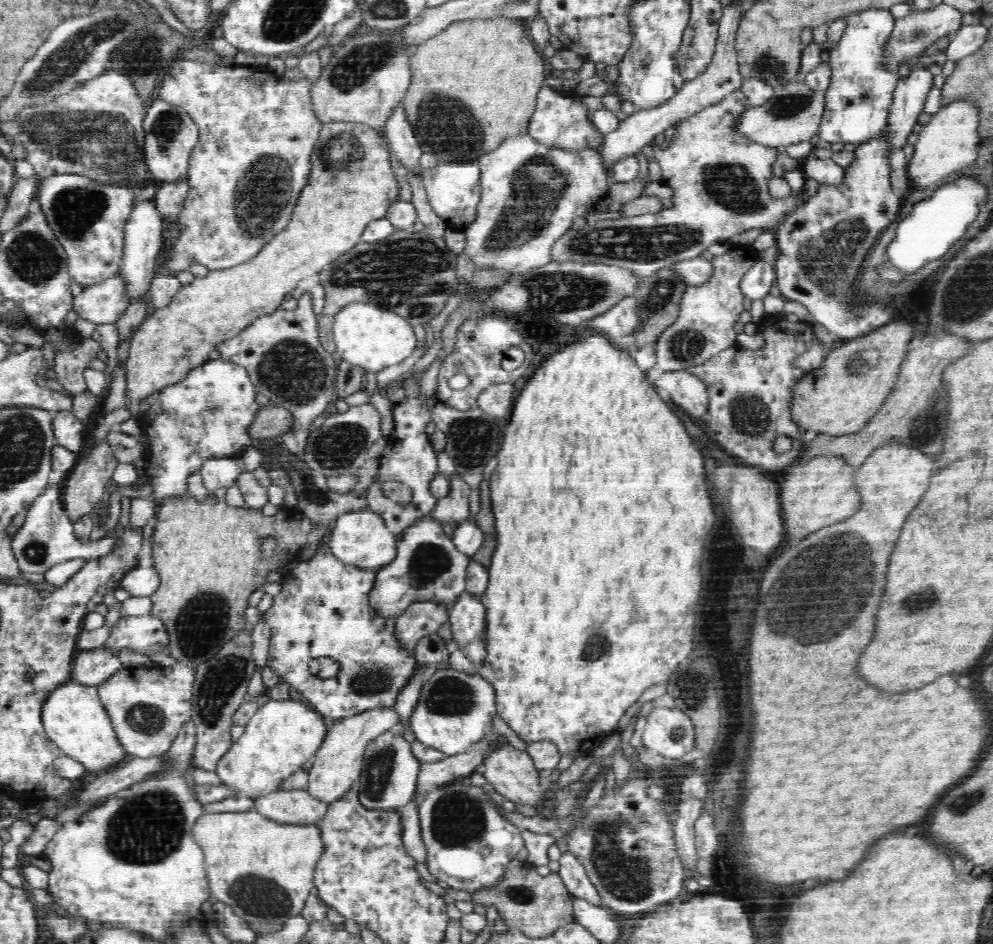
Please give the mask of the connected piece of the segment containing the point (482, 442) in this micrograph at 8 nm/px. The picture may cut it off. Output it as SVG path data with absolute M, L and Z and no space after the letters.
M436 402L431 408L431 415L437 430L444 432L447 438L445 452L452 458L456 472L460 473L462 478L472 487L472 492L468 496L469 518L472 520L480 510L479 484L483 480L482 472L484 472L484 467L490 458L494 454L498 454L504 426L498 424L497 416L486 413L479 406L468 410L458 410Z

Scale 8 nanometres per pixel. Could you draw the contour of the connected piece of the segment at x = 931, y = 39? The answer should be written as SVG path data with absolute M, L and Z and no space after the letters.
M939 3L938 6L926 10L911 11L909 15L895 20L891 34L883 44L884 57L886 57L886 69L898 74L901 64L910 64L920 56L925 56L943 36L951 36L962 26L963 11L957 7Z

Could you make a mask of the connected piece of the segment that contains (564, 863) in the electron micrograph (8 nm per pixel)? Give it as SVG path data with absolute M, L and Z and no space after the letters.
M570 851L562 853L559 863L558 873L572 896L586 900L595 906L602 905L598 891L586 876L584 865L578 860L578 857L574 856L574 853L570 853Z

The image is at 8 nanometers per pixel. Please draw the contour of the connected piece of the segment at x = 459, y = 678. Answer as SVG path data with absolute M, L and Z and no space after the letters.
M437 665L436 672L423 684L409 724L422 744L440 750L447 757L460 754L491 730L492 717L497 714L496 698L497 691L492 683L481 675L466 675L448 666Z

